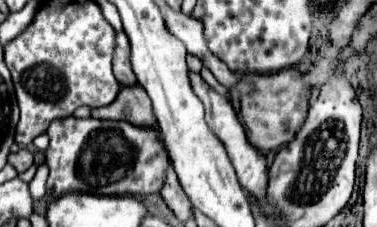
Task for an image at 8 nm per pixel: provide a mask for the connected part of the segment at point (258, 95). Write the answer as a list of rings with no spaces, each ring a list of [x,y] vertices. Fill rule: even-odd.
[[[295,68],[263,76],[249,74],[233,88],[233,94],[235,90],[241,90],[241,102],[235,108],[237,116],[247,130],[247,138],[257,150],[277,150],[289,144],[303,126],[313,96],[313,86],[307,84],[305,76]]]

